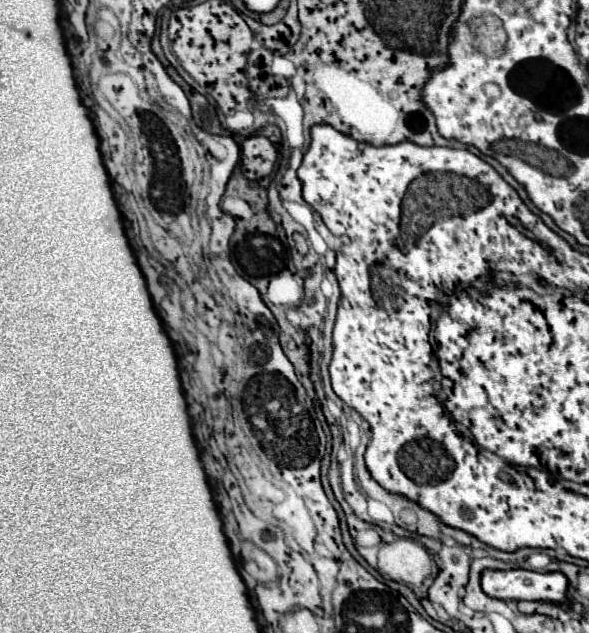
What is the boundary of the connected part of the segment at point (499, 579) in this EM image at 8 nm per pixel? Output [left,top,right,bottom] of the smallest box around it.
[481,569,569,605]

